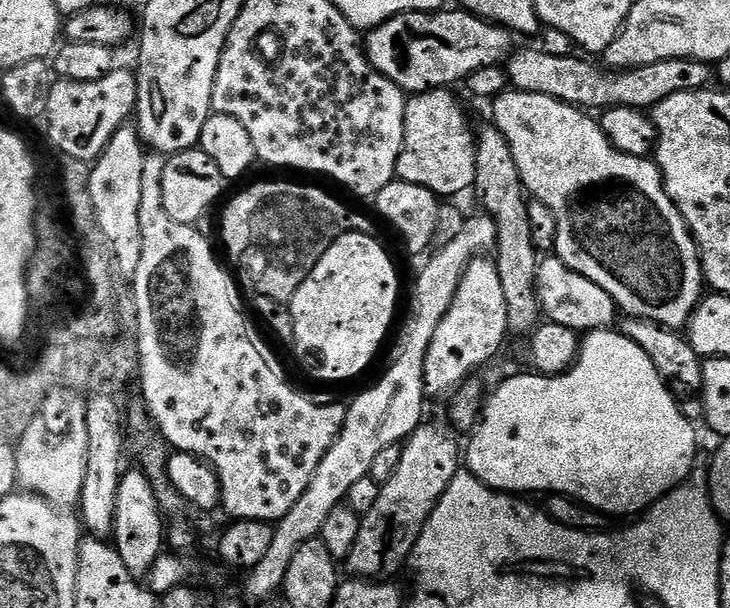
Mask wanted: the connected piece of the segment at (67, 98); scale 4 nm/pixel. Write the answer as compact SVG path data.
M113 70L106 78L98 78L98 82L74 82L57 79L54 90L50 90L50 102L46 113L48 120L48 136L56 148L61 148L64 156L75 160L95 161L101 156L112 135L129 123L136 111L136 77L131 71Z

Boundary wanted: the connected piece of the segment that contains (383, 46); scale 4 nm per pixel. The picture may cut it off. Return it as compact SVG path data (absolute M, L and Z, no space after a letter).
M437 10L435 12L403 12L401 16L390 18L385 24L380 24L367 33L362 47L368 54L368 61L390 82L394 82L406 94L428 92L431 88L448 88L459 82L467 81L474 70L482 70L482 66L503 65L512 53L517 51L518 37L516 33L483 20L471 12L455 10Z

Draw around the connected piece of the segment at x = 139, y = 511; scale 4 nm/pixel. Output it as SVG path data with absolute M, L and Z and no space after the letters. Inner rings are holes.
M129 467L120 480L115 530L112 536L114 547L122 556L122 561L130 574L144 578L151 571L157 558L165 551L166 523L164 524L165 517L162 515L160 504L156 501L147 471L137 468Z

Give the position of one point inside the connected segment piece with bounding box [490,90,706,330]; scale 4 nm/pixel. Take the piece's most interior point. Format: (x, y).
(617, 226)

